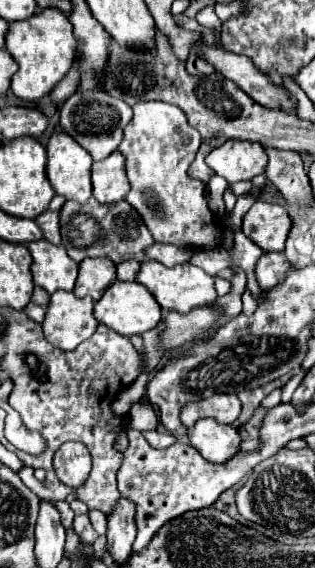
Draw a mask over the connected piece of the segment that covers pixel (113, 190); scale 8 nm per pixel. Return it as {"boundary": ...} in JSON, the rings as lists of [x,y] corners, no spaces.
{"boundary":[[[120,152],[110,154],[106,160],[94,162],[92,194],[98,202],[118,202],[118,200],[124,200],[126,192],[130,192],[124,162],[126,158]]]}

